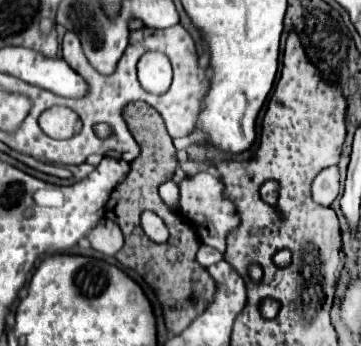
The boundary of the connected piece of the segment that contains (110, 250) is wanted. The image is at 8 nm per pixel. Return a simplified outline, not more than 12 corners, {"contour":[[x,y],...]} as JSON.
{"contour":[[101,220],[89,232],[91,248],[115,256],[123,234],[113,220]]}

